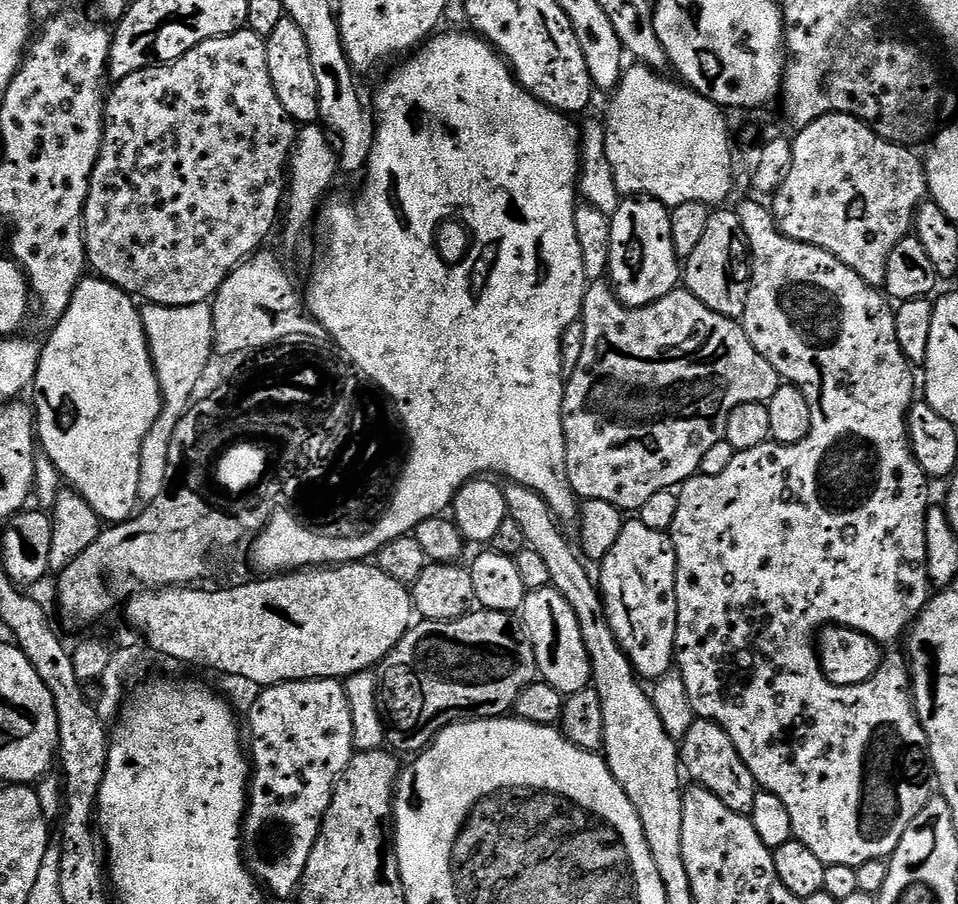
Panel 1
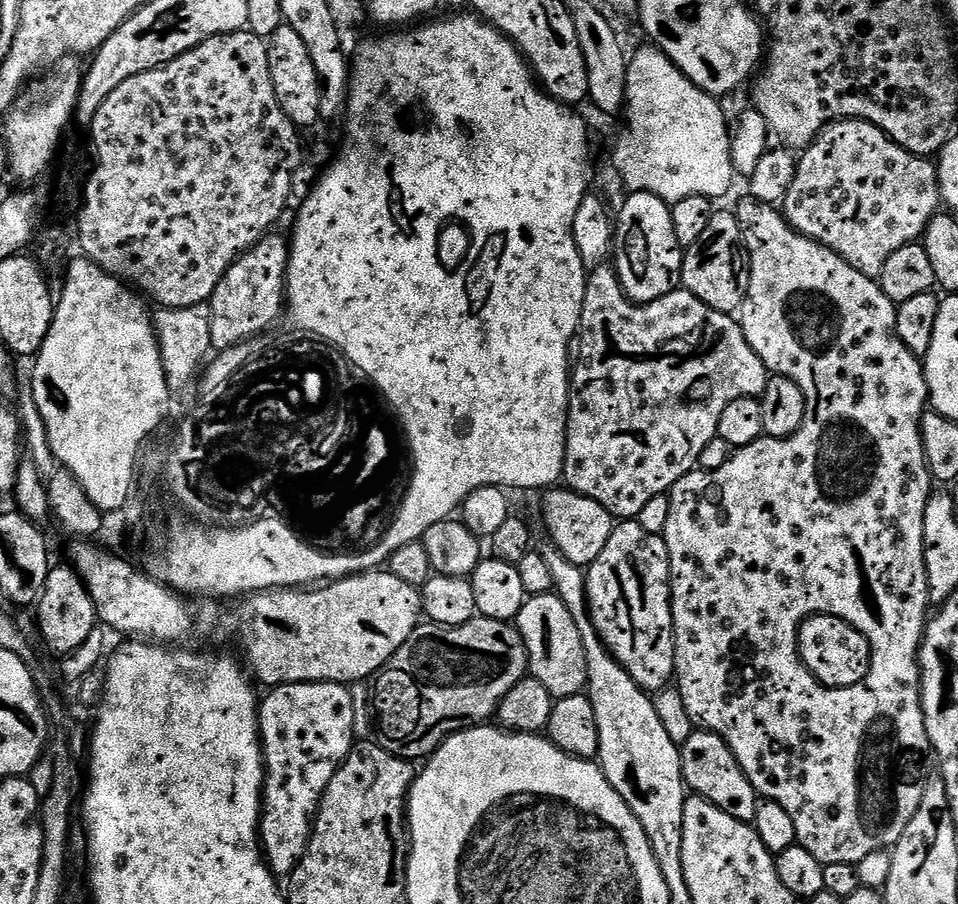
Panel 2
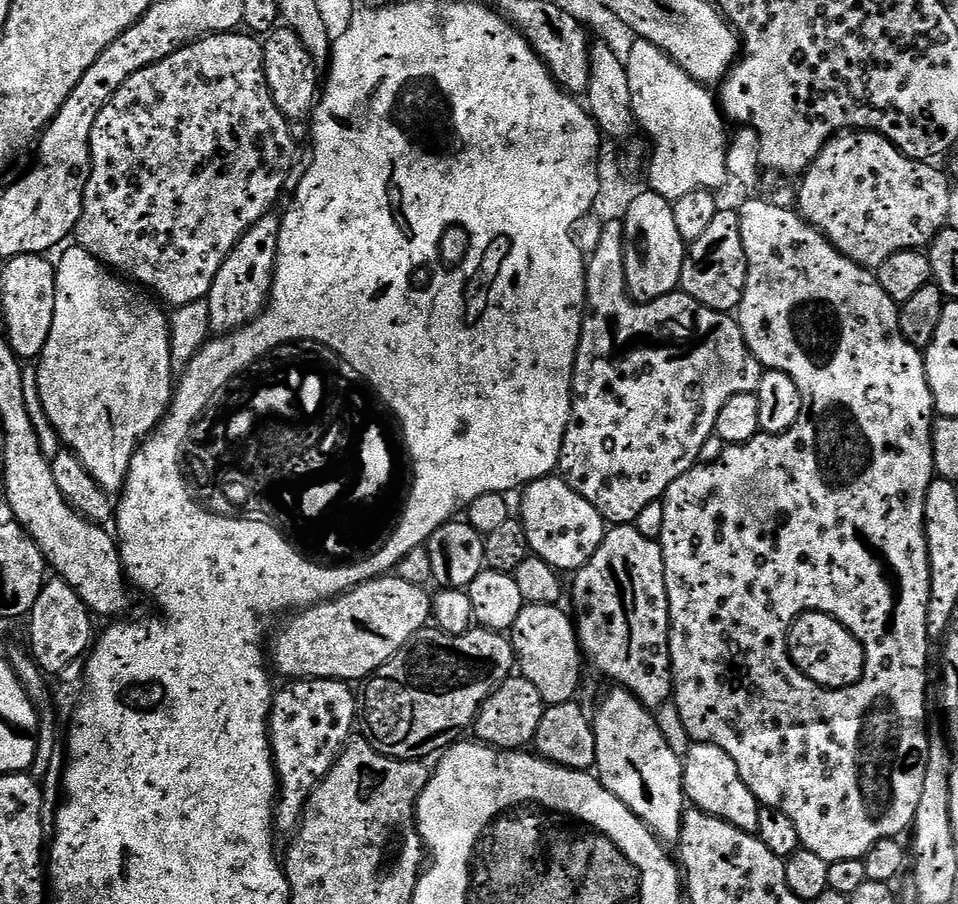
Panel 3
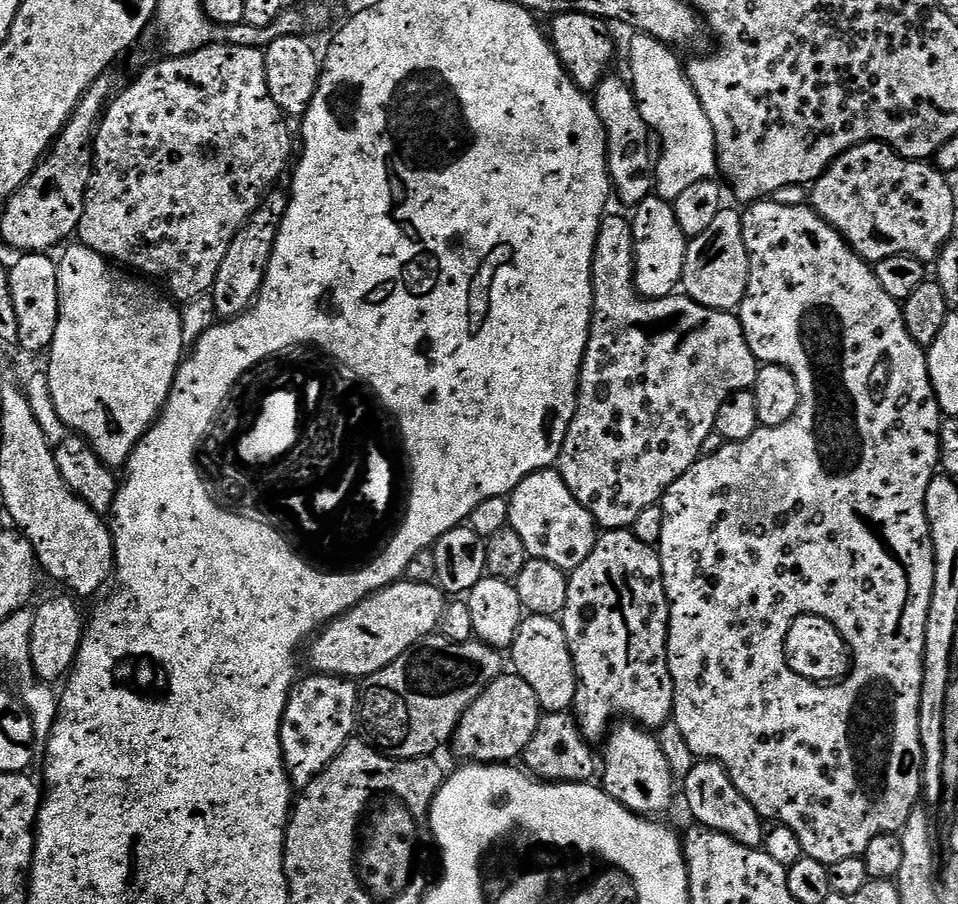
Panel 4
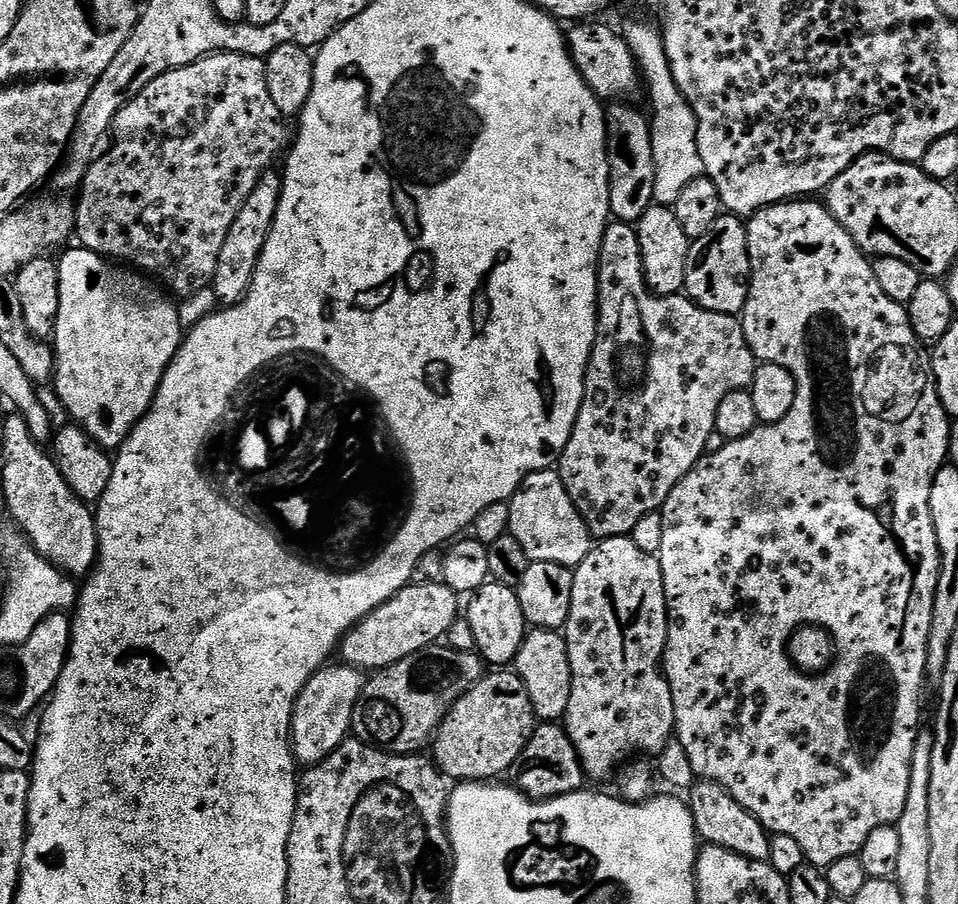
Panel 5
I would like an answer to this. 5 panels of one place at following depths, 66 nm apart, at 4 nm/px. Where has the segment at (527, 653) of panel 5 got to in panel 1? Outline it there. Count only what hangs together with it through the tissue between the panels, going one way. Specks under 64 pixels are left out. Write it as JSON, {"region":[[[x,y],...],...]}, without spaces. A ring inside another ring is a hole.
{"region":[[[554,587],[533,588],[524,597],[522,623],[534,646],[536,671],[539,679],[546,681],[563,696],[574,694],[592,683],[590,654],[586,654],[586,642],[582,642],[582,630],[578,630],[578,618],[570,610],[570,602],[558,594]]]}

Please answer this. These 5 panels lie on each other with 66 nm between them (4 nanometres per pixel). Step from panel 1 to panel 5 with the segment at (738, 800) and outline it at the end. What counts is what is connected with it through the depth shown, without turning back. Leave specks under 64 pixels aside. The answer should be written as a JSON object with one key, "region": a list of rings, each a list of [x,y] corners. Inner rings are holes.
{"region":[[[697,779],[687,793],[686,803],[692,811],[696,835],[705,845],[725,848],[747,860],[767,861],[770,833],[764,829],[762,822],[758,822],[758,818],[738,806],[738,802],[734,802],[734,798],[724,788],[709,780]]]}

